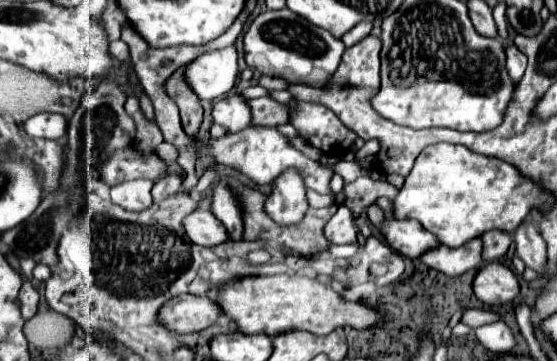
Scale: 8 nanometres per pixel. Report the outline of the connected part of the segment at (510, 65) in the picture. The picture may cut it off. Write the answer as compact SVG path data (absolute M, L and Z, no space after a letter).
M509 45L507 47L507 71L515 83L523 77L525 67L527 67L527 57L515 45Z

